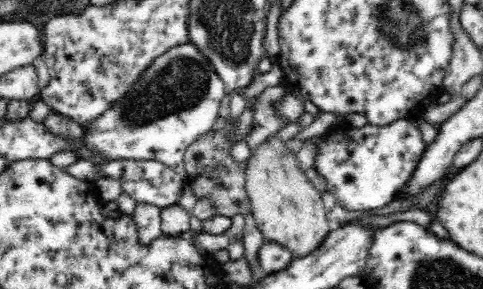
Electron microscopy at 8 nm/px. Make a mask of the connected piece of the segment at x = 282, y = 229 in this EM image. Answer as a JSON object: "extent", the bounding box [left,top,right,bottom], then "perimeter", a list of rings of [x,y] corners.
{"extent":[246,131,333,258],"perimeter":[[[278,131],[251,151],[246,171],[246,192],[260,233],[266,242],[277,243],[291,257],[305,258],[326,242],[333,224],[325,212],[322,194],[298,166],[295,154],[279,139]]]}

